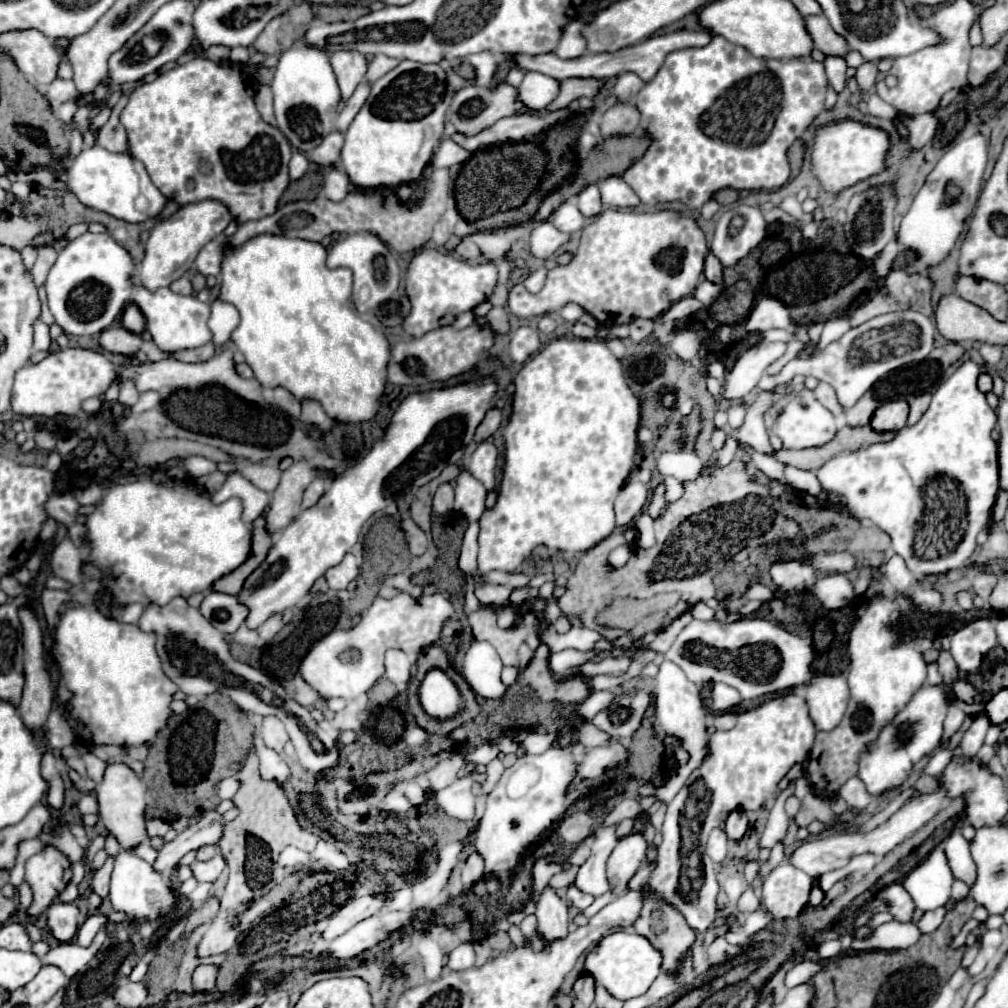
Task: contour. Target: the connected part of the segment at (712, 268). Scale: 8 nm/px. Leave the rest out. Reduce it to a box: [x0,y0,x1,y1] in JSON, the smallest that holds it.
[704,252,722,286]

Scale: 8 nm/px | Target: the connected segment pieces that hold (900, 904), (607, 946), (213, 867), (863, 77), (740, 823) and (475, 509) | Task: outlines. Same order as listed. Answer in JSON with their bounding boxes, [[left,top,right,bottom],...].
[[878,884,914,922],[584,932,662,1000],[192,854,226,882],[856,62,878,94],[724,810,748,840],[454,470,486,522]]

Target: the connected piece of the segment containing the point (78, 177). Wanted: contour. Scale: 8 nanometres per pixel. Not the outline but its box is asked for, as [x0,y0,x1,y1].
[66,146,168,222]

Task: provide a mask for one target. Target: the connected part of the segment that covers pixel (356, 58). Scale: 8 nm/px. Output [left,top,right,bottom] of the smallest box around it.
[330,52,368,100]

